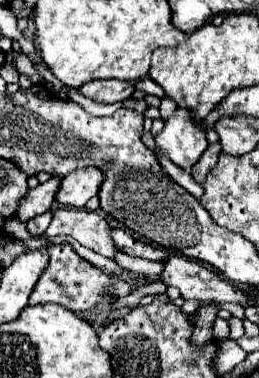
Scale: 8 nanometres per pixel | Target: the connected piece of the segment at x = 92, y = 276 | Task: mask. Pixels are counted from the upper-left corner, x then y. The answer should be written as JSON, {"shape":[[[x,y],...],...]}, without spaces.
{"shape":[[[58,244],[58,246],[48,246],[46,248],[50,254],[50,264],[48,268],[42,272],[34,292],[30,294],[28,304],[44,304],[44,302],[54,302],[60,304],[72,312],[84,312],[84,310],[92,310],[102,296],[106,296],[106,302],[118,300],[128,296],[138,284],[142,282],[134,282],[134,284],[126,284],[122,280],[112,282],[110,276],[106,276],[102,270],[98,270],[96,266],[88,264],[84,258],[80,258],[70,244]]]}

